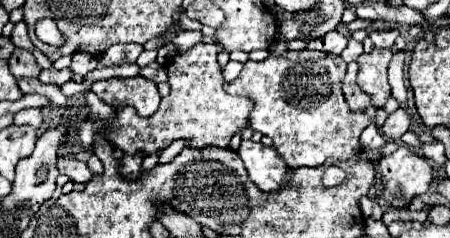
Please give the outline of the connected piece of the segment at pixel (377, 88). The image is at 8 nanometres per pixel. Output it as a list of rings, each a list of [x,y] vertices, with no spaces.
[[[375,48],[371,54],[361,54],[359,62],[359,76],[357,84],[373,98],[373,106],[379,108],[385,104],[387,96],[391,94],[391,86],[387,82],[387,64],[391,60],[391,50]]]

